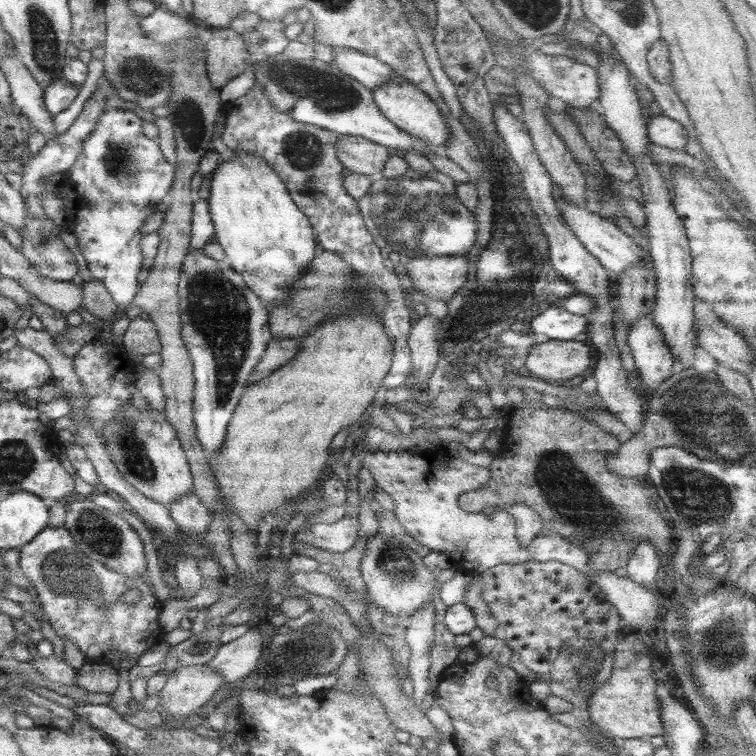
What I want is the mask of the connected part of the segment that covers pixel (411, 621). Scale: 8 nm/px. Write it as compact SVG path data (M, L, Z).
M428 601L420 609L416 609L412 617L408 617L406 633L402 637L410 647L410 660L406 670L412 680L413 700L422 709L424 698L430 694L428 690L431 688L429 672L432 665L434 625L434 605L433 601Z

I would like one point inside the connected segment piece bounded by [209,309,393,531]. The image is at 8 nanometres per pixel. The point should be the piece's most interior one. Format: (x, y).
(271, 453)

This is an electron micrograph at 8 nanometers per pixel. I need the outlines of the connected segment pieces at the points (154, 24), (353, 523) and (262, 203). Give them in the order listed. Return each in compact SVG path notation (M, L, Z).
M154 9L148 16L142 18L140 27L146 33L146 37L154 39L156 43L172 43L178 38L198 36L200 34L199 23L182 13L173 13L162 9Z
M358 514L346 515L334 523L310 523L310 527L301 525L296 532L298 542L312 544L328 552L346 552L358 540Z
M244 150L232 151L232 158L216 166L210 184L209 210L216 242L226 253L224 262L242 276L246 286L256 293L267 308L272 309L278 304L286 304L290 298L290 288L306 274L306 268L310 266L310 260L314 260L319 248L309 218L296 207L277 172L260 156Z

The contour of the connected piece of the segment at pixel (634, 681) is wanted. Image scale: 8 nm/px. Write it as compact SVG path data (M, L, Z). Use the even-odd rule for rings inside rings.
M638 630L624 634L615 646L612 675L601 688L591 694L586 710L594 729L610 740L631 740L644 736L664 736L661 702L656 696L658 680L648 646L640 639Z

